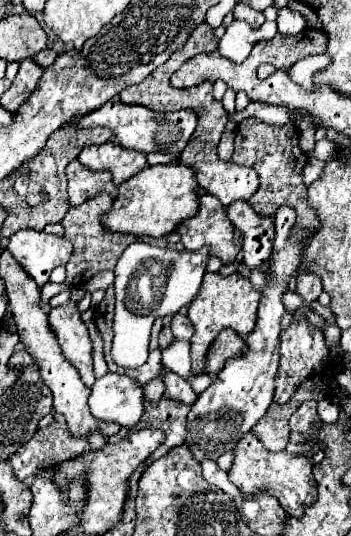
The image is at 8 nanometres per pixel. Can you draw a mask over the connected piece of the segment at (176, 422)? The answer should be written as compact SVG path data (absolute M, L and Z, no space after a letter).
M160 399L158 405L148 405L144 403L144 417L136 425L138 429L160 429L164 433L164 445L158 447L156 459L168 453L172 447L184 443L186 435L186 413L188 405L180 401L168 401Z

